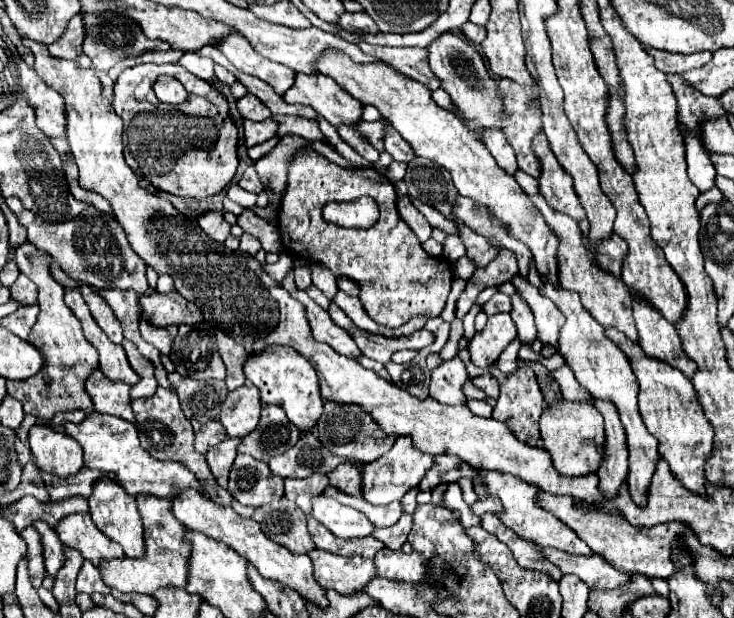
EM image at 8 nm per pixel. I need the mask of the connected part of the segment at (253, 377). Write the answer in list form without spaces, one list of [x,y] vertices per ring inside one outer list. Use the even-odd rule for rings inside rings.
[[[275,345],[265,349],[261,355],[249,357],[249,361],[245,363],[245,375],[259,389],[261,403],[279,405],[287,413],[289,421],[299,427],[301,433],[307,433],[317,425],[323,413],[323,399],[317,385],[317,371],[295,349]]]

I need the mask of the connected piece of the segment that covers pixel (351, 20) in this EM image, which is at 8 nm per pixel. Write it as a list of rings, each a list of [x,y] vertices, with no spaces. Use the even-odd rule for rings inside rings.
[[[345,11],[341,17],[339,17],[339,25],[345,27],[347,31],[357,31],[357,33],[377,33],[377,25],[375,21],[365,13],[349,13]]]

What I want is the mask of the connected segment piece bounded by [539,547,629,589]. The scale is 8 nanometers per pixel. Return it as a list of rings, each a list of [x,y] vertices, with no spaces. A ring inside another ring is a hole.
[[[539,547],[539,553],[545,561],[559,567],[561,573],[573,573],[591,589],[615,589],[629,583],[629,575],[613,569],[609,561],[601,555],[569,555],[561,549]]]

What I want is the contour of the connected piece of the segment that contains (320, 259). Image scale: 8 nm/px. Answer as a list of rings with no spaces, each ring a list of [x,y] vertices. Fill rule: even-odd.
[[[303,147],[295,153],[293,161],[289,163],[287,169],[287,189],[281,199],[281,211],[279,211],[279,227],[281,227],[281,239],[285,245],[289,243],[301,243],[301,253],[295,253],[299,257],[305,257],[313,263],[323,263],[331,269],[333,275],[337,277],[349,277],[359,283],[361,287],[361,303],[369,317],[385,327],[401,327],[415,315],[427,315],[427,318],[435,318],[445,307],[451,281],[453,281],[453,271],[451,263],[445,259],[433,259],[429,257],[417,239],[417,235],[409,229],[409,225],[401,219],[397,211],[397,191],[393,183],[385,177],[379,175],[373,167],[339,167],[325,159],[321,153],[317,153],[311,147]],[[359,197],[373,197],[379,205],[379,221],[371,229],[345,229],[333,223],[327,223],[321,215],[323,207],[329,201],[353,201]]]

